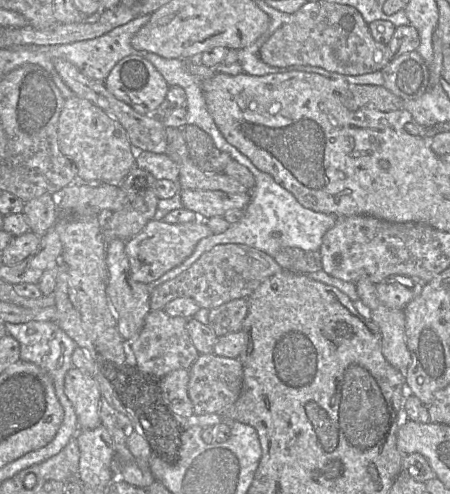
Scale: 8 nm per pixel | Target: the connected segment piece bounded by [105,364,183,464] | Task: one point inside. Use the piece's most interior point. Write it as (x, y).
(140, 393)

